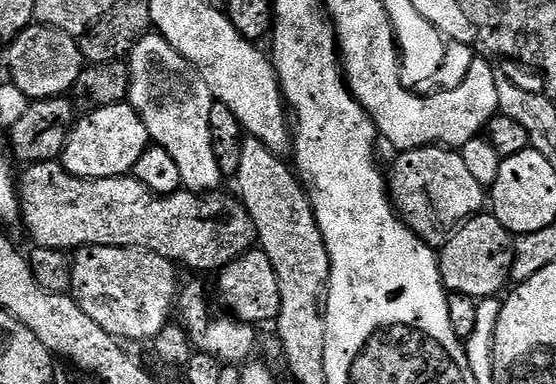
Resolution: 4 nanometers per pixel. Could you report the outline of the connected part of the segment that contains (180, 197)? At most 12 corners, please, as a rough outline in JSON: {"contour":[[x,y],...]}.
{"contour":[[36,162],[17,182],[35,246],[132,246],[180,267],[219,258],[224,192],[154,194],[134,176],[78,178]]}

